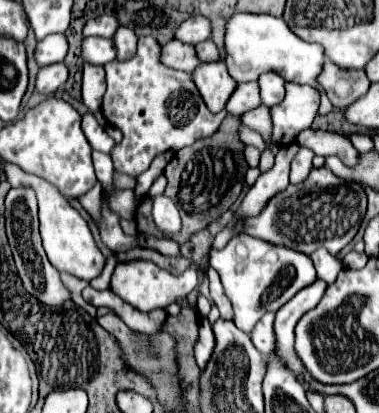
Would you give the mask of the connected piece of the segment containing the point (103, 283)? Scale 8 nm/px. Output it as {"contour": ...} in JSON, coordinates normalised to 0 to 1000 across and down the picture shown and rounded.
{"contour":[[[296,613],[296,617],[280,627],[280,642],[274,642],[269,661],[264,661],[253,676],[243,676],[237,690],[243,690],[248,700],[285,700],[285,695],[290,695],[290,666],[296,666],[296,656],[301,656],[306,642],[311,642],[311,637],[306,637],[306,617]]]}

